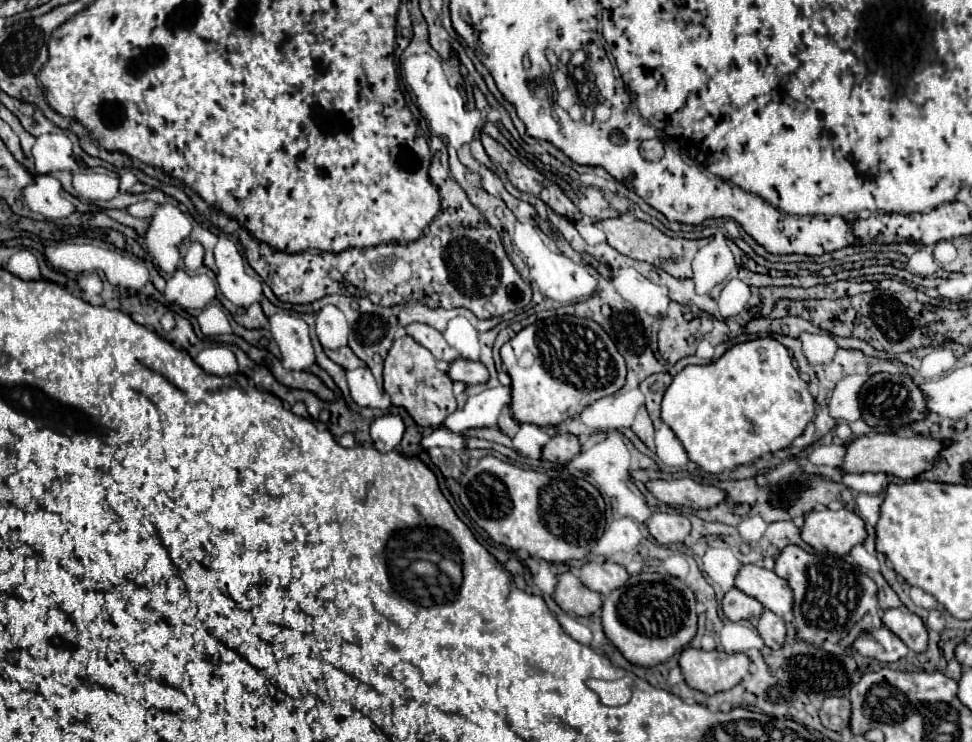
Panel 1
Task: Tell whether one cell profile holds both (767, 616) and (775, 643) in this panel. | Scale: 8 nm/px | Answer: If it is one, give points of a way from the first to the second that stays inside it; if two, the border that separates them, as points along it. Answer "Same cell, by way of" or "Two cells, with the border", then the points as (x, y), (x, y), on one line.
Same cell, by way of (770, 642)

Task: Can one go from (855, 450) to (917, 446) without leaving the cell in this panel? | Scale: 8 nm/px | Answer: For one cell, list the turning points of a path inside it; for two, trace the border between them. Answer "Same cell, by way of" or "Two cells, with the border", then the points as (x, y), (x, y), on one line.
Same cell, by way of (886, 445)

